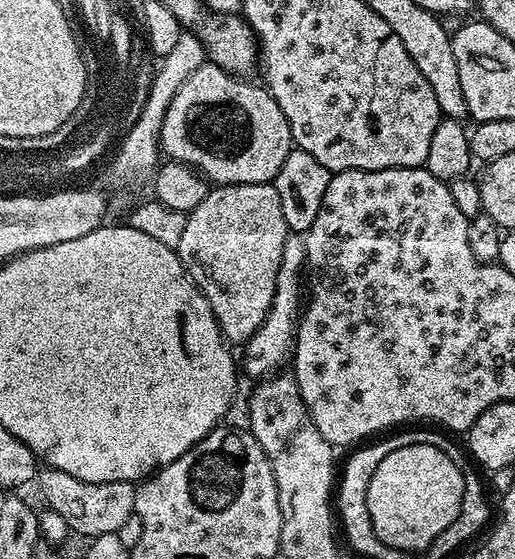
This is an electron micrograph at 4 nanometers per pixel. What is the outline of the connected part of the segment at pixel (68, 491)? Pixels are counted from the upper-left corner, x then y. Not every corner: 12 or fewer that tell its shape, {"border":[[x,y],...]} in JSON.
{"border":[[44,467],[34,487],[75,535],[114,535],[136,509],[126,481]]}

